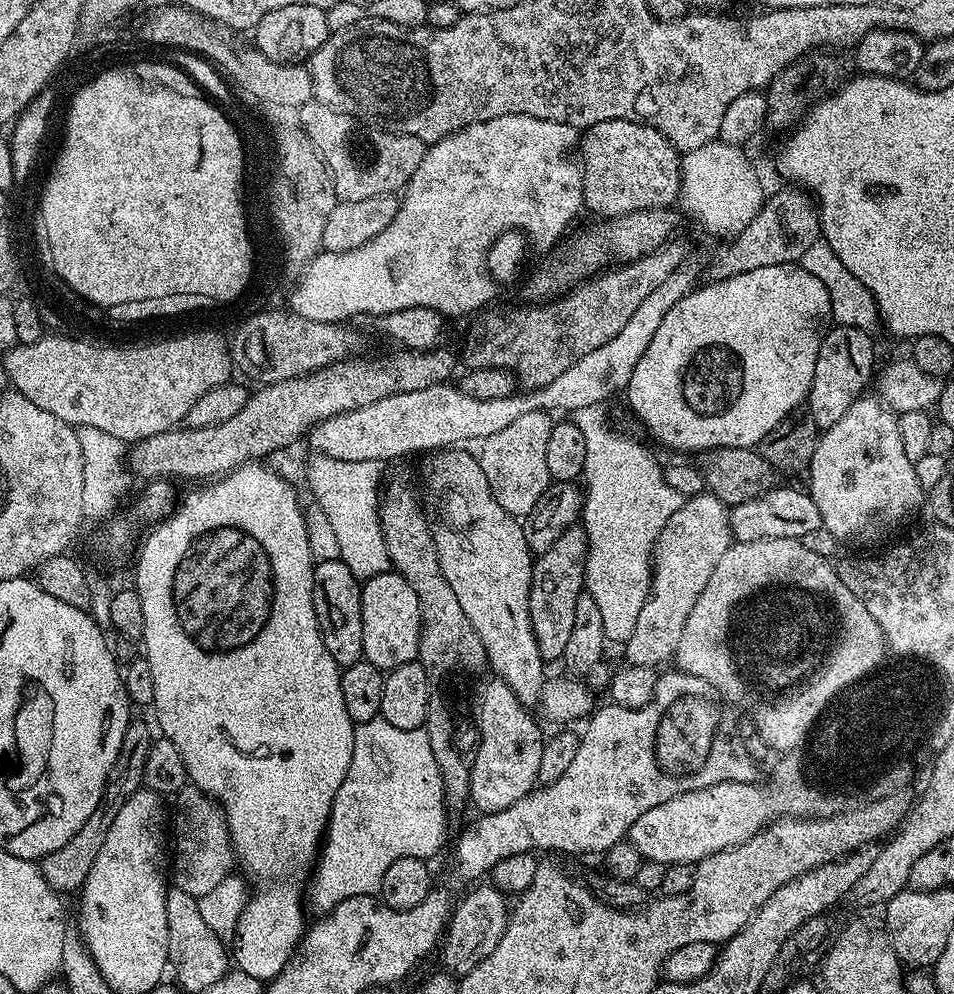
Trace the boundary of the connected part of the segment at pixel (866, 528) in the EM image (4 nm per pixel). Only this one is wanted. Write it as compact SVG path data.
M861 396L839 422L823 429L807 471L806 488L818 506L820 523L844 546L886 539L926 496L916 477L915 463L902 450L897 413L872 396Z

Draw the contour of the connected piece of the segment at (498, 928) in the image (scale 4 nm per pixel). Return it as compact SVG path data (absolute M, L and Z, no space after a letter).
M491 883L484 884L481 888L476 888L473 892L468 892L464 896L464 901L457 903L452 909L447 929L442 937L442 949L444 948L443 967L449 973L462 977L482 958L486 958L494 952L494 946L498 946L498 938L508 925L508 913L510 904L505 893L499 892Z

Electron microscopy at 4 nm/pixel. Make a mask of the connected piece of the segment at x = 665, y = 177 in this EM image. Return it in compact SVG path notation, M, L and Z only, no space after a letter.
M611 120L610 122L598 122L593 128L583 129L582 135L578 140L578 160L582 165L582 190L584 191L584 208L592 211L596 218L611 218L630 214L634 210L646 210L647 208L667 208L675 205L680 199L680 157L681 153L677 152L675 146L671 144L656 128L649 124L639 124L629 120Z

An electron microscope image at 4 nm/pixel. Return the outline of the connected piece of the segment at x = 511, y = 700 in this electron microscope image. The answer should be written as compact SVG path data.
M495 678L489 679L484 693L480 696L480 708L478 707L478 727L480 738L476 746L476 757L470 774L470 804L477 809L477 813L497 812L506 810L506 806L514 806L518 798L533 791L538 784L538 765L542 762L542 750L544 749L545 733L540 733L540 728L535 720L528 714L529 709L506 686L506 682Z

